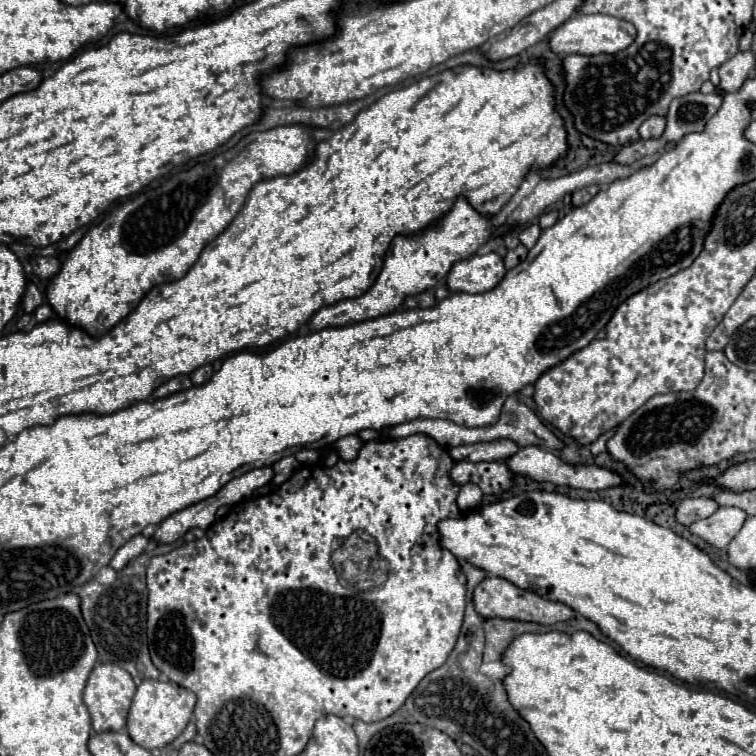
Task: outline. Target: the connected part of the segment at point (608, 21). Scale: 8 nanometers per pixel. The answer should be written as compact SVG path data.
M576 14L564 24L560 24L548 38L548 46L554 54L614 54L622 48L628 48L634 42L634 26L630 22L618 20L608 14Z

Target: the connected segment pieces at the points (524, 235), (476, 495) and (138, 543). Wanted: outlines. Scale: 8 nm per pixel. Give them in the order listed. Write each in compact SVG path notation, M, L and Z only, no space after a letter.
M530 224L530 226L526 226L522 232L520 232L520 242L526 246L526 248L532 248L534 244L536 244L536 240L538 240L538 236L540 236L540 226L538 224Z
M473 483L464 484L458 494L458 508L462 512L470 512L480 506L480 500L482 500L482 490Z
M136 534L134 538L130 538L130 540L116 552L116 556L112 558L110 566L112 566L114 570L124 568L132 558L136 558L136 556L140 556L140 554L144 552L144 548L148 546L148 542L150 542L150 538L146 538L144 534Z

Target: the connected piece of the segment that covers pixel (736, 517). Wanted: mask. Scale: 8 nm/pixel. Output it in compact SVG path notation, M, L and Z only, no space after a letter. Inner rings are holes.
M718 508L712 516L690 524L690 532L712 544L714 548L726 548L730 540L740 532L746 514L740 508Z

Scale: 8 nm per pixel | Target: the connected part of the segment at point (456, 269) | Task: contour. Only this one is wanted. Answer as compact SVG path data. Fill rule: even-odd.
M496 252L474 254L456 262L448 276L446 286L450 292L488 292L506 274L504 262Z

